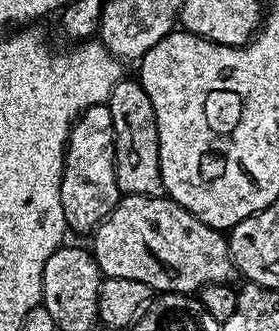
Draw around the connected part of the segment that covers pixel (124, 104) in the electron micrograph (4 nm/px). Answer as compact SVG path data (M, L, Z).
M123 79L112 87L109 107L112 111L114 128L114 162L119 194L161 197L162 176L160 175L160 139L156 127L156 115L152 111L152 99L137 79Z

